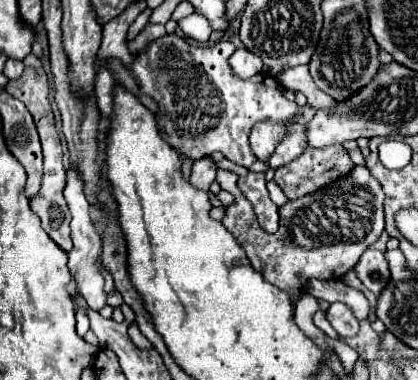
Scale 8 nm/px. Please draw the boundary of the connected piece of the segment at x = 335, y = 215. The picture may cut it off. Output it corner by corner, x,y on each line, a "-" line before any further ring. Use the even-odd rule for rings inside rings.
358,166
350,176
332,182
324,190
286,202
280,208
280,228
274,234
268,234
258,226
256,214
240,192
238,176
234,172
218,170
216,180
222,190
234,196
234,204
226,206
222,224
244,248
252,268
258,270
266,282
288,292
292,302
312,278
332,280
344,276
360,260
362,252
384,232
386,194
366,166

